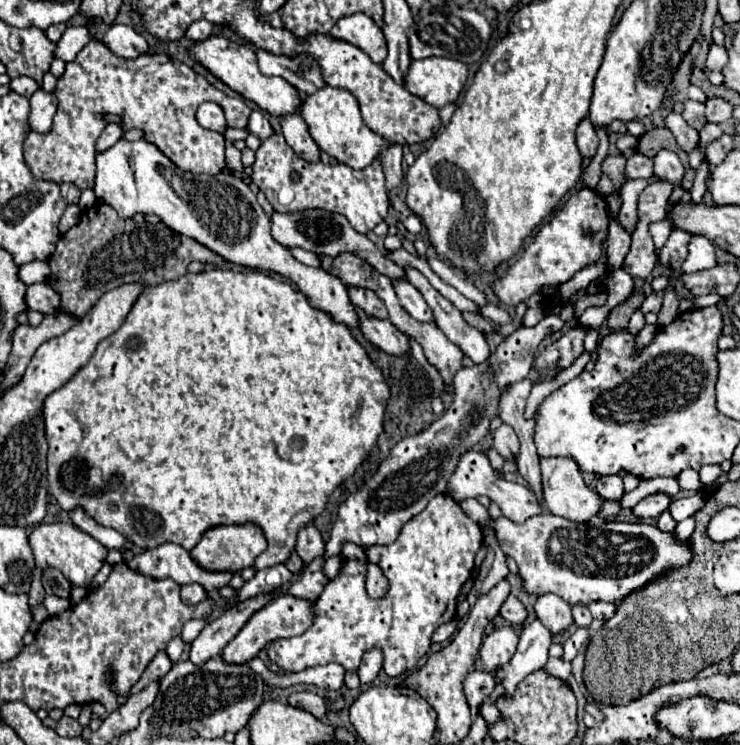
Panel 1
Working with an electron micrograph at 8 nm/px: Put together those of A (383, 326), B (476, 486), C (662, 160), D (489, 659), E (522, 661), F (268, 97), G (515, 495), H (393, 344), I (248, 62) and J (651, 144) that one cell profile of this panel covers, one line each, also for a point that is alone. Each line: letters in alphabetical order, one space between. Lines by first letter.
A H
B G
C
D
E
F I
J

